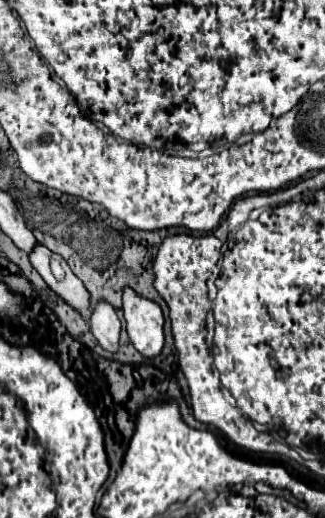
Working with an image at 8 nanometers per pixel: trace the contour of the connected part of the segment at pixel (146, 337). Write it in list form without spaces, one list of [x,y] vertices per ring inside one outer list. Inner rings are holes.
[[[133,290],[123,292],[123,312],[127,320],[127,332],[139,354],[155,358],[161,354],[163,336],[163,312],[161,308],[145,298],[139,298]]]

